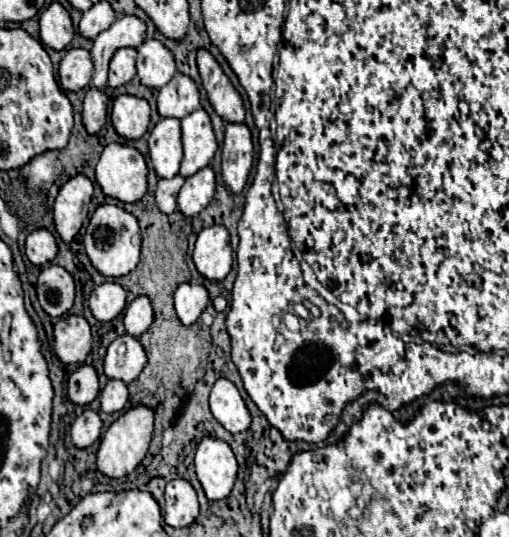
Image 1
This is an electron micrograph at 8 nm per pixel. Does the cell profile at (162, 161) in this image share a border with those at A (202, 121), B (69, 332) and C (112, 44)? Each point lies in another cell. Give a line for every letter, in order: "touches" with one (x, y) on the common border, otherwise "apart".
A: touches (182, 146)
B: apart
C: apart

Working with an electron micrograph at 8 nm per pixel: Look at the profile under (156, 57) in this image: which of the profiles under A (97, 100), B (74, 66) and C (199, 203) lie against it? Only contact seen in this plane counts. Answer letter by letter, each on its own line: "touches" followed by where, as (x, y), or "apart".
A: apart
B: apart
C: apart

